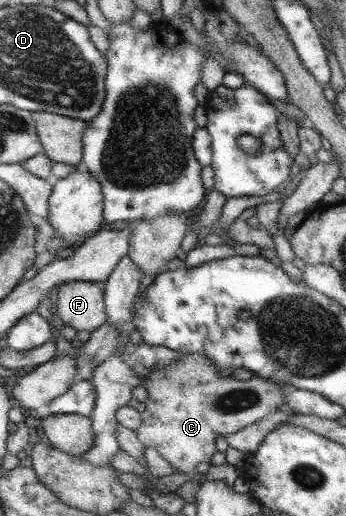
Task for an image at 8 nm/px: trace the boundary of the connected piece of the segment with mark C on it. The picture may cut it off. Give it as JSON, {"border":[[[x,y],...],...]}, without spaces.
{"border":[[[203,352],[181,353],[181,359],[174,364],[140,376],[149,395],[144,402],[146,409],[141,413],[141,427],[135,433],[144,448],[156,450],[172,466],[178,468],[178,472],[192,473],[200,462],[211,464],[212,457],[217,453],[215,440],[218,436],[231,435],[269,414],[278,412],[278,408],[285,403],[287,388],[294,387],[290,383],[276,381],[274,378],[265,379],[260,375],[252,375],[247,380],[237,380],[234,376],[221,377],[218,372],[215,364]]]}

